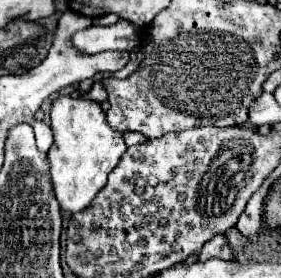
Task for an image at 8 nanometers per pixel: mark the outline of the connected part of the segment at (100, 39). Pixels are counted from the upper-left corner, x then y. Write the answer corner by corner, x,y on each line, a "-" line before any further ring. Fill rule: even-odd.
127,20
113,26
91,26
73,34
71,44
81,54
99,54
105,50
133,50
139,44
139,28

